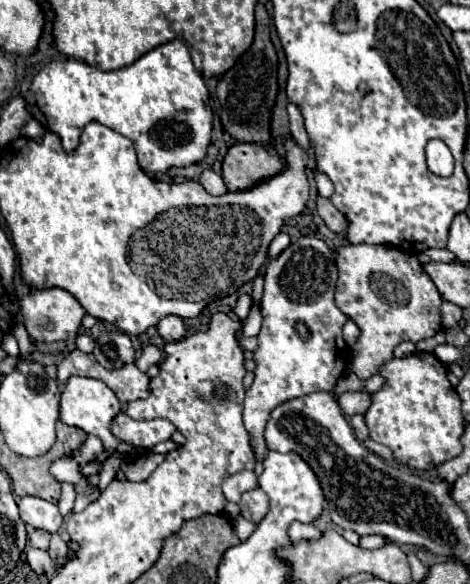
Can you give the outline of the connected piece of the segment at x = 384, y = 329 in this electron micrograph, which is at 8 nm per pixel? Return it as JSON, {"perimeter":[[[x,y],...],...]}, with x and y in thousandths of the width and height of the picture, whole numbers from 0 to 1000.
{"perimeter":[[[740,418],[719,425],[715,455],[723,466],[715,486],[719,527],[770,565],[753,589],[745,634],[779,651],[796,644],[817,620],[834,613],[838,592],[868,582],[877,589],[919,579],[936,562],[940,507],[885,438],[860,435],[834,421]]]}

